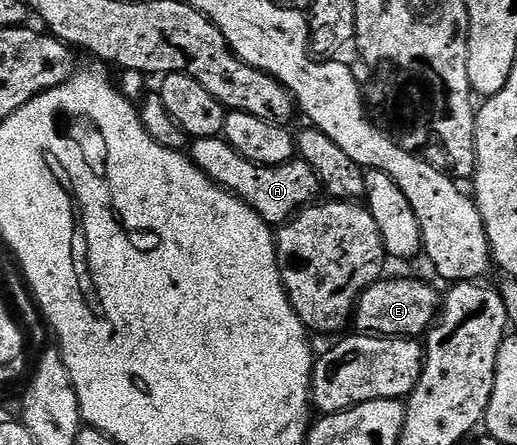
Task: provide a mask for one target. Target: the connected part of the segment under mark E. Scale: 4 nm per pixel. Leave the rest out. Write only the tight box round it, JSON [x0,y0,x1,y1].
[352,278,442,339]

